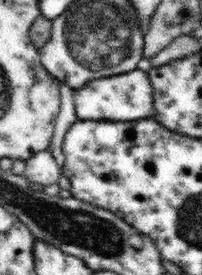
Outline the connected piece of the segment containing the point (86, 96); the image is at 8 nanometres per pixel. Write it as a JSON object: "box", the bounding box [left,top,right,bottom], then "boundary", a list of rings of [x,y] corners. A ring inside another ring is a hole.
{"box":[74,68,156,121],"boundary":[[[136,68],[130,73],[93,80],[86,87],[76,90],[74,105],[78,121],[136,121],[156,116],[154,98],[151,78],[148,73]]]}

